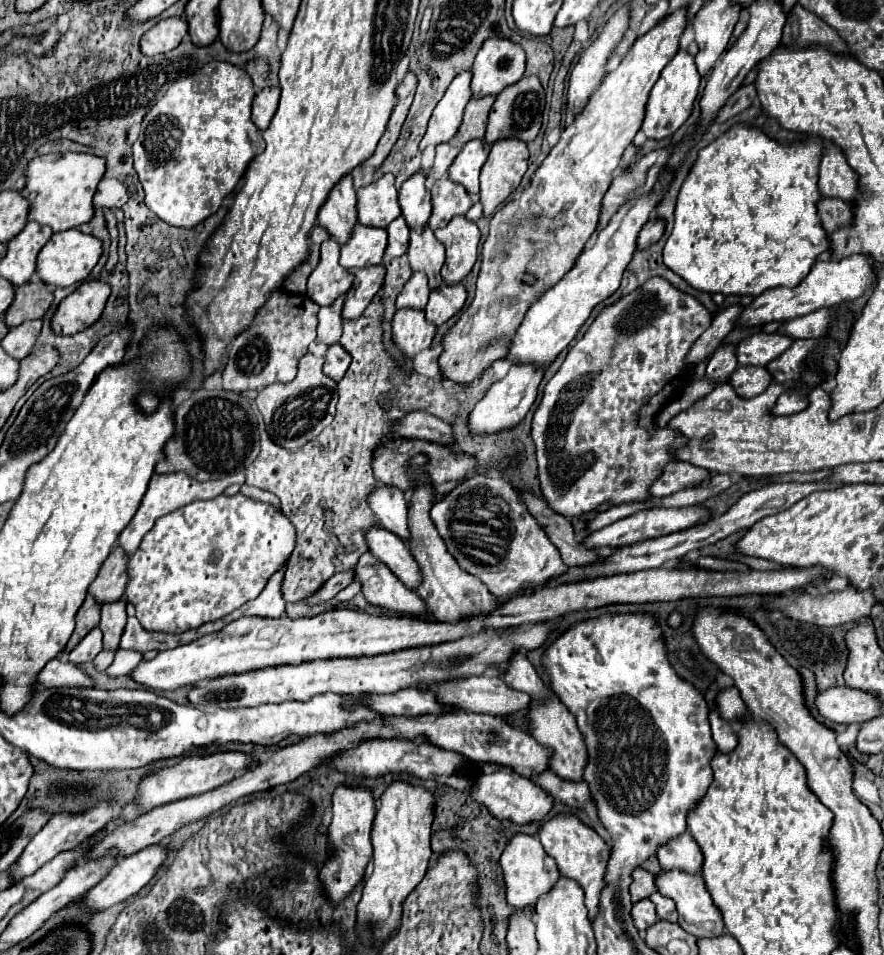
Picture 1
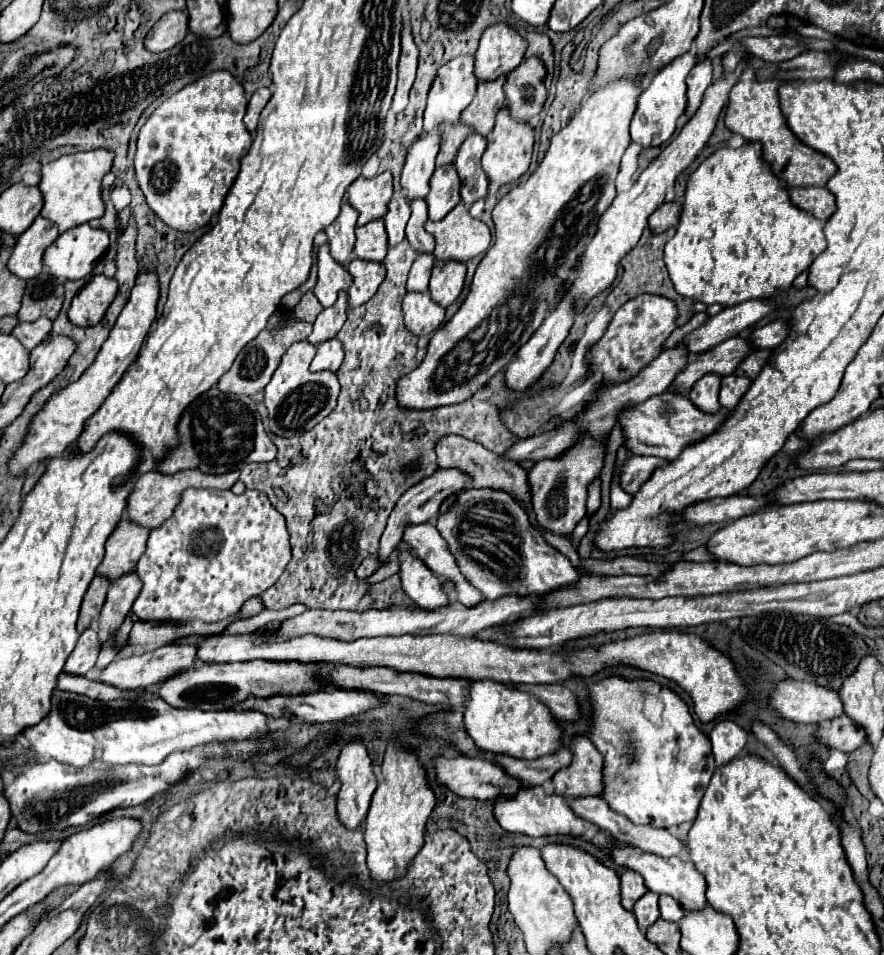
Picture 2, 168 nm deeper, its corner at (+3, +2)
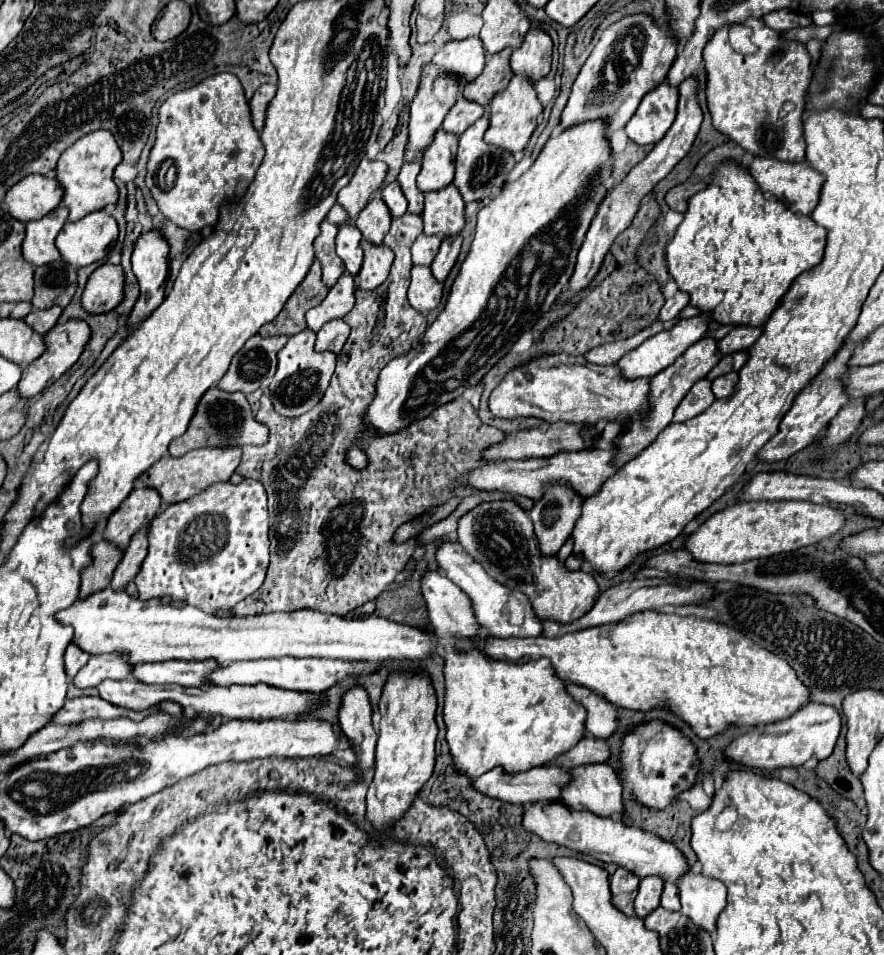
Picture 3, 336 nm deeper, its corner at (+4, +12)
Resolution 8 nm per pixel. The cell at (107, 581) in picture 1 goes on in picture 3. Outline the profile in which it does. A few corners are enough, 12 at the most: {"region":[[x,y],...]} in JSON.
{"region":[[137,487],[109,517],[105,541],[125,549],[161,509],[151,487]]}

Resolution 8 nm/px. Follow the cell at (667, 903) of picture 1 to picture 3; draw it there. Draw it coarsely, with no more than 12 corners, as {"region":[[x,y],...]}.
{"region":[[665,883],[661,907],[679,911],[679,891],[675,883]]}

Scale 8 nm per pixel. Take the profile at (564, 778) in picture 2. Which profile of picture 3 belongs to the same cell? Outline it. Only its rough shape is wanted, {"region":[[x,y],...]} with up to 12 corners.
{"region":[[611,765],[571,769],[561,793],[569,809],[599,817],[623,813]]}

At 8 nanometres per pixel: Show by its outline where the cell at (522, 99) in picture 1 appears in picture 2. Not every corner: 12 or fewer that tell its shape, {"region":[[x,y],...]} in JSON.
{"region":[[524,59],[508,73],[508,113],[536,117],[546,101],[546,69]]}

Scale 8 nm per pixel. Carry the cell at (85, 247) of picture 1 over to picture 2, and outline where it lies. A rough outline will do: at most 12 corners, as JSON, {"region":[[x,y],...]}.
{"region":[[64,231],[44,253],[58,279],[82,279],[108,249],[108,231]]}

